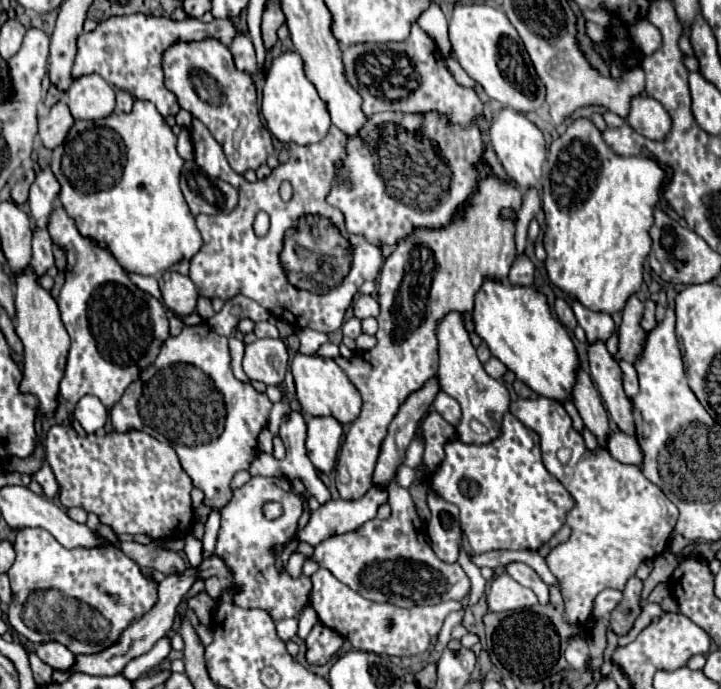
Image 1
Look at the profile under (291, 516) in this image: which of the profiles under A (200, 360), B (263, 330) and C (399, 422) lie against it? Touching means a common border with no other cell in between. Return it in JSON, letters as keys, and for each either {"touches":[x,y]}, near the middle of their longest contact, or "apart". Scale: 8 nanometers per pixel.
{"A":{"touches":[228,502]},"B":"apart","C":"apart"}

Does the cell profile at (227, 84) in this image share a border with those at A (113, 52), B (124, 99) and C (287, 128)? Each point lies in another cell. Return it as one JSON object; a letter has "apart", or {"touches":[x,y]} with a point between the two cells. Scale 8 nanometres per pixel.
{"A":{"touches":[166,52]},"B":"apart","C":{"touches":[266,126]}}

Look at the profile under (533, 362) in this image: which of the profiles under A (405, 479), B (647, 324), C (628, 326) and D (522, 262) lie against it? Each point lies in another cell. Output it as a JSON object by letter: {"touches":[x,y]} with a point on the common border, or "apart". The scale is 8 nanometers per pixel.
{"A":"apart","B":"apart","C":"apart","D":{"touches":[518,284]}}

